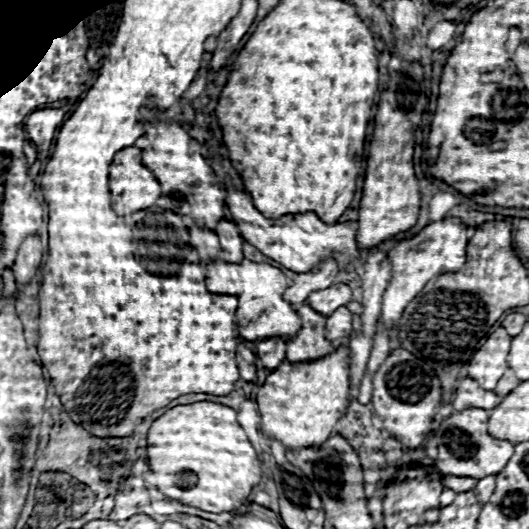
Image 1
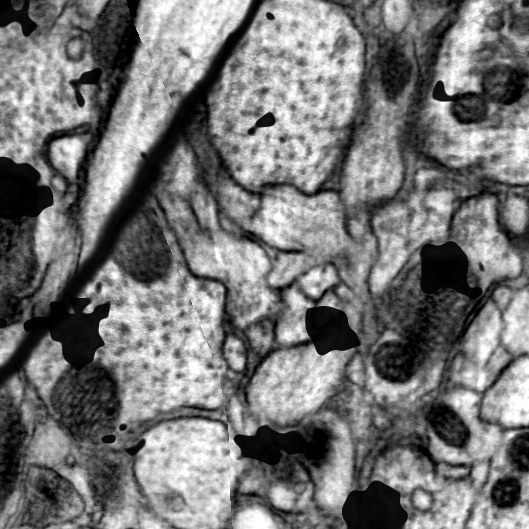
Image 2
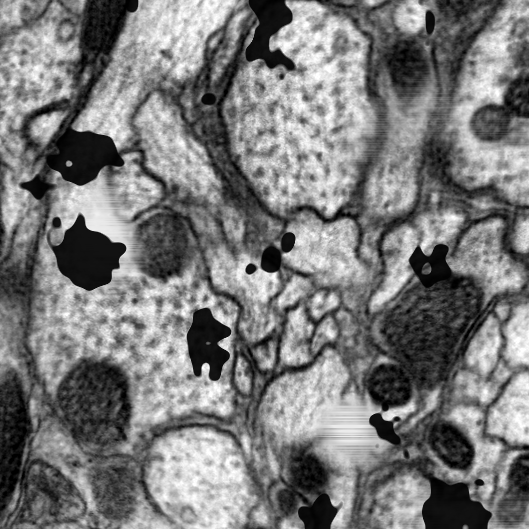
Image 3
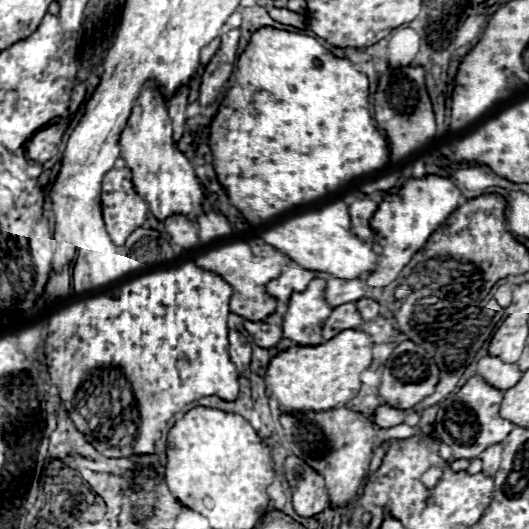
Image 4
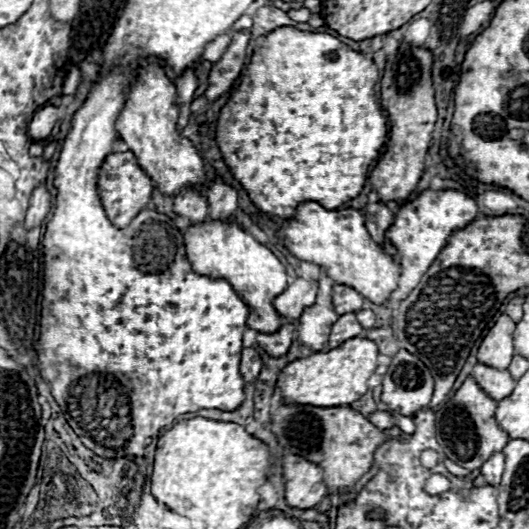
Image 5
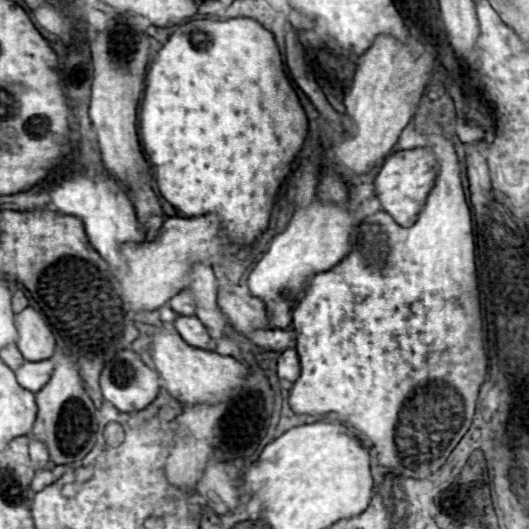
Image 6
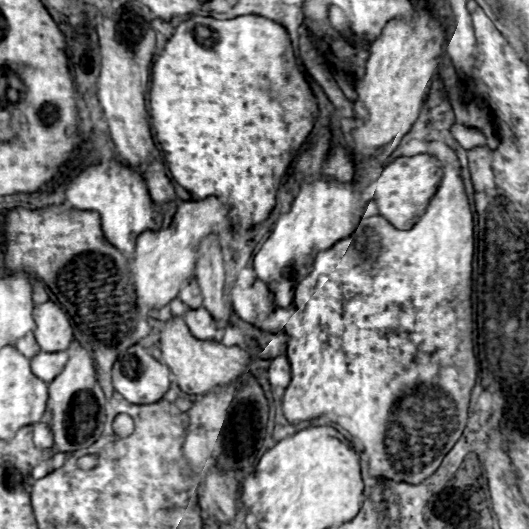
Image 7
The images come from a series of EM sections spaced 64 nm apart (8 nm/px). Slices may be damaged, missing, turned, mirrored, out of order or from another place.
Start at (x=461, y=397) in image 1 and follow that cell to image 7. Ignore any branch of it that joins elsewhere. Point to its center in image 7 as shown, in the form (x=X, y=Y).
(x=48, y=366)

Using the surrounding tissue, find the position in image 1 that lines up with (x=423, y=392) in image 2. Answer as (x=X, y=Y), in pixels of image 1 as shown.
(x=433, y=410)

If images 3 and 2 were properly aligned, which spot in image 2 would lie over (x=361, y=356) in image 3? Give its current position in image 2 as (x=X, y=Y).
(x=367, y=333)

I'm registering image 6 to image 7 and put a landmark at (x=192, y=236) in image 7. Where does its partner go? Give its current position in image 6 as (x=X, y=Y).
(x=179, y=251)

